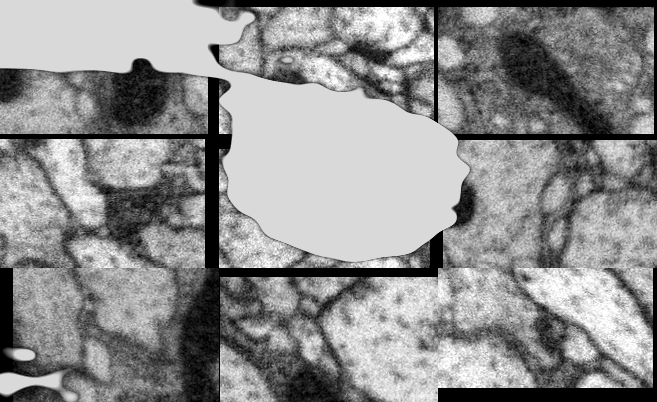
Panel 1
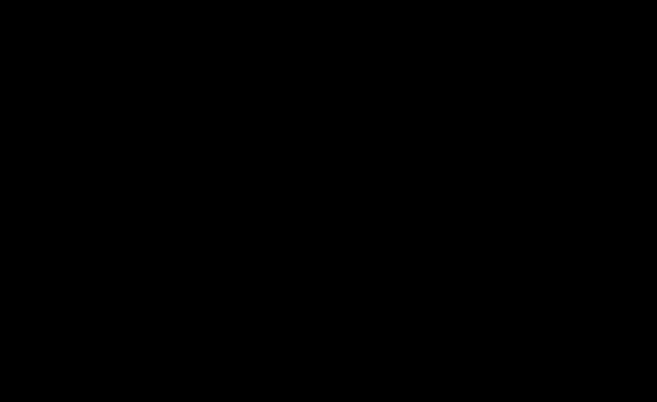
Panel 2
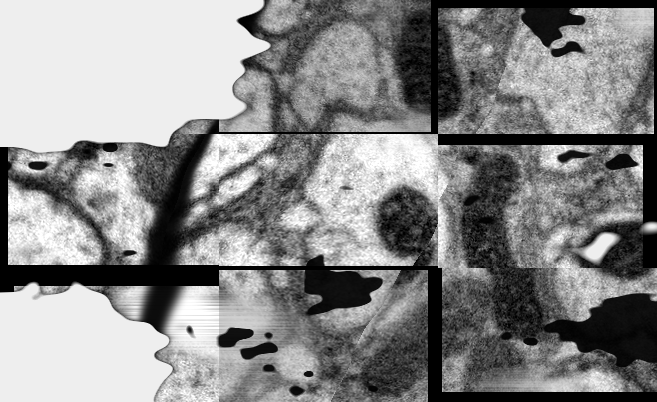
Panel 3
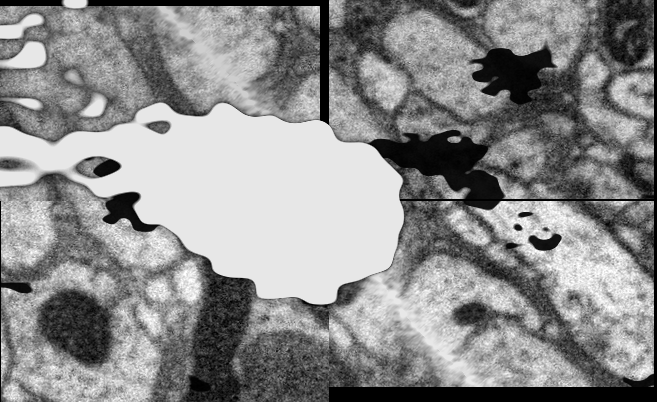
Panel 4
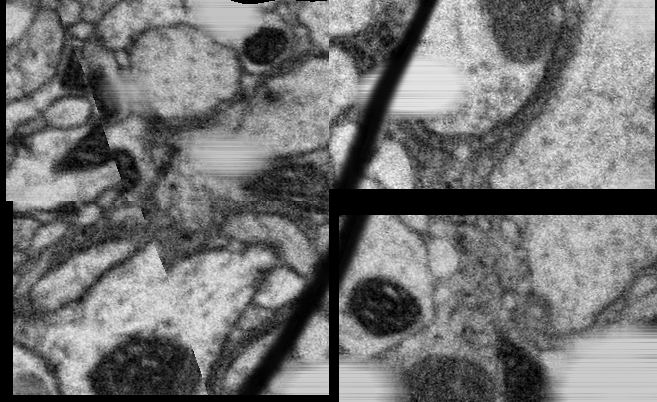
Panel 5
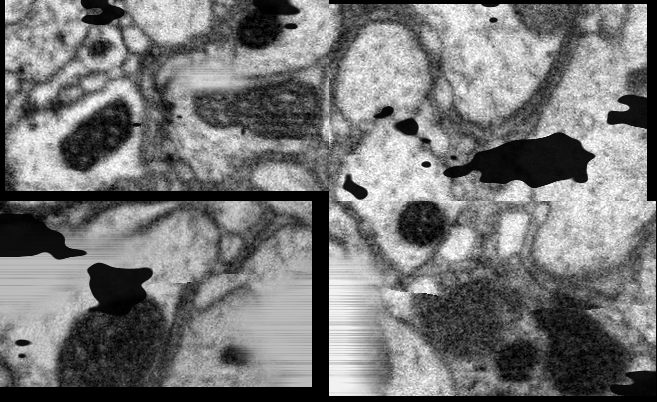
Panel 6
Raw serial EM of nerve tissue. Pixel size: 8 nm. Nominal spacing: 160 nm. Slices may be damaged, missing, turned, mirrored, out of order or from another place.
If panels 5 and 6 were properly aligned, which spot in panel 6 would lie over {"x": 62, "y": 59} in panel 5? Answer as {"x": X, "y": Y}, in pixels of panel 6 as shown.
{"x": 78, "y": 34}

